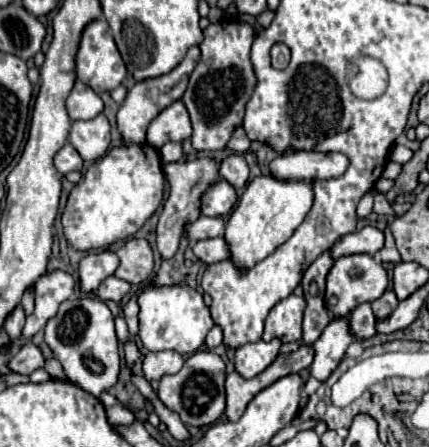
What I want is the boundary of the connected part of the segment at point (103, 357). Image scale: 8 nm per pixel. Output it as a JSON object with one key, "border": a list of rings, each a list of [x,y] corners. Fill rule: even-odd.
{"border":[[[71,297],[63,301],[57,315],[51,317],[45,325],[45,343],[61,361],[67,379],[87,393],[99,397],[117,383],[121,365],[113,313],[97,297]]]}

